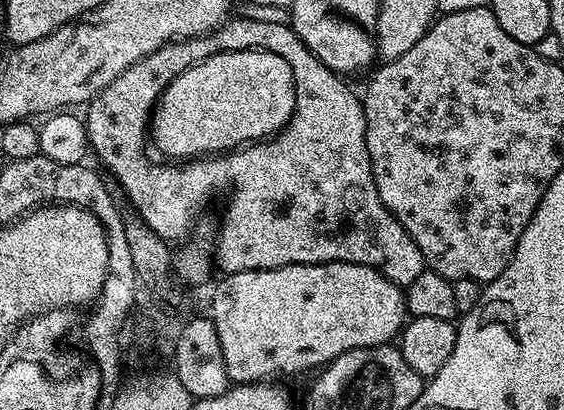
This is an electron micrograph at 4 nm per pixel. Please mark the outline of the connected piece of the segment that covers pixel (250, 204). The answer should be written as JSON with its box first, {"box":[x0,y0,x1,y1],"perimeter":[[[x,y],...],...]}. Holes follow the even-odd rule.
{"box":[85,17,425,289],"perimeter":[[[235,17],[228,18],[227,22],[223,24],[223,26],[217,28],[216,31],[212,31],[210,35],[200,35],[197,39],[188,39],[186,41],[176,42],[174,45],[168,47],[162,47],[161,49],[157,49],[153,53],[149,53],[149,57],[145,57],[141,61],[137,61],[133,65],[129,65],[129,69],[125,69],[123,73],[115,81],[109,81],[109,85],[105,85],[105,89],[101,89],[101,93],[95,96],[94,99],[91,100],[90,103],[86,104],[85,111],[87,111],[87,115],[85,114],[85,122],[87,125],[87,142],[89,144],[90,150],[93,152],[93,155],[96,155],[97,158],[103,162],[102,170],[106,172],[108,176],[112,175],[113,178],[119,182],[119,187],[121,190],[127,194],[127,203],[130,204],[132,208],[134,208],[136,214],[143,219],[145,225],[149,227],[149,229],[153,230],[157,237],[166,240],[173,241],[173,239],[183,239],[187,234],[191,231],[191,226],[195,223],[195,210],[198,209],[199,203],[203,203],[207,198],[210,197],[211,194],[214,193],[215,187],[231,187],[231,200],[227,203],[227,208],[223,211],[223,224],[219,227],[219,236],[215,239],[215,251],[213,247],[213,263],[216,268],[220,267],[220,272],[223,275],[232,275],[233,273],[241,273],[242,271],[264,271],[265,269],[269,269],[270,267],[284,267],[285,265],[293,265],[294,263],[360,263],[361,265],[369,265],[373,269],[377,269],[382,275],[385,277],[389,277],[389,281],[393,281],[398,287],[406,289],[409,285],[413,285],[414,279],[417,277],[421,277],[421,273],[425,270],[425,264],[423,258],[421,257],[421,249],[417,249],[417,245],[413,241],[413,237],[409,237],[409,233],[406,229],[401,225],[401,221],[397,221],[397,217],[393,217],[393,213],[389,213],[389,209],[385,204],[381,201],[381,197],[377,193],[377,185],[375,184],[375,178],[373,177],[373,169],[371,168],[371,162],[369,161],[369,153],[367,152],[367,126],[365,125],[365,113],[363,112],[363,101],[362,98],[358,94],[354,95],[353,92],[350,91],[349,88],[346,87],[344,80],[340,78],[340,76],[336,75],[334,71],[329,70],[325,64],[320,61],[320,59],[309,50],[306,45],[301,41],[301,37],[297,37],[297,33],[295,30],[291,28],[290,22],[286,23],[278,23],[277,21],[253,21],[252,19],[248,19],[246,17],[240,17],[240,19],[235,19]],[[218,51],[272,51],[273,53],[277,53],[277,57],[285,57],[285,61],[289,61],[289,65],[293,69],[293,81],[295,82],[295,112],[291,115],[291,120],[287,122],[286,127],[283,128],[282,131],[279,132],[278,135],[274,136],[270,141],[263,141],[258,144],[259,151],[255,151],[251,155],[251,159],[227,159],[231,157],[203,157],[198,161],[188,162],[186,165],[163,165],[167,167],[158,167],[155,163],[150,163],[147,160],[147,155],[143,152],[143,139],[145,143],[145,136],[149,131],[149,124],[151,121],[151,112],[155,110],[156,103],[159,102],[159,98],[162,97],[164,89],[169,86],[173,80],[176,79],[177,76],[183,72],[183,68],[192,64],[192,63],[200,63],[202,59],[205,57],[209,57],[210,55],[216,55]]]}

